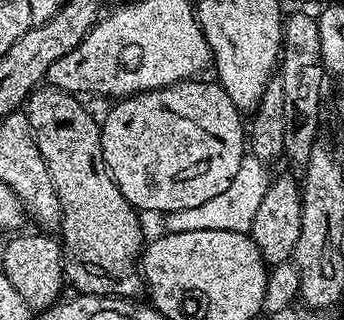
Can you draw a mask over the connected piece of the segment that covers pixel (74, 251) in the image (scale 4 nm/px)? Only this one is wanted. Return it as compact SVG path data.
M39 86L30 93L30 98L24 105L26 117L32 126L32 134L36 138L36 146L40 146L40 154L44 158L44 166L48 166L48 175L52 177L52 186L56 186L56 198L60 198L60 210L62 211L62 227L60 229L62 275L68 281L69 287L74 287L75 289L73 291L83 296L138 298L138 295L143 295L144 292L144 281L140 267L140 257L144 247L144 239L142 240L143 217L140 215L138 209L130 205L128 198L124 198L124 194L120 194L120 186L116 186L116 182L104 162L104 154L102 153L102 130L99 121L96 119L96 116L94 120L93 114L78 100L81 99L73 92L65 92L59 88L51 88L49 86Z

